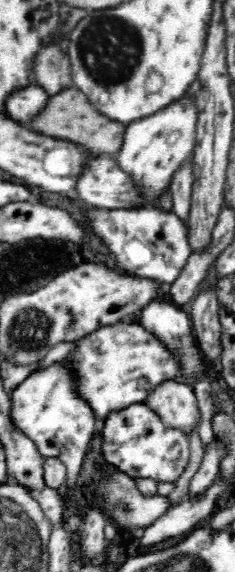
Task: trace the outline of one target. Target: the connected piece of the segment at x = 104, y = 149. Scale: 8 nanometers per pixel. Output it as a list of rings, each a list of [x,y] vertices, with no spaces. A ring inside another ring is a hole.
[[[69,88],[69,90],[63,90],[57,96],[51,96],[49,102],[45,104],[45,108],[39,110],[31,118],[31,122],[25,124],[25,126],[43,136],[73,142],[73,144],[80,146],[92,156],[104,155],[112,157],[115,157],[121,150],[126,129],[122,124],[109,122],[109,118],[97,114],[97,110],[93,110],[87,96],[77,88]]]

